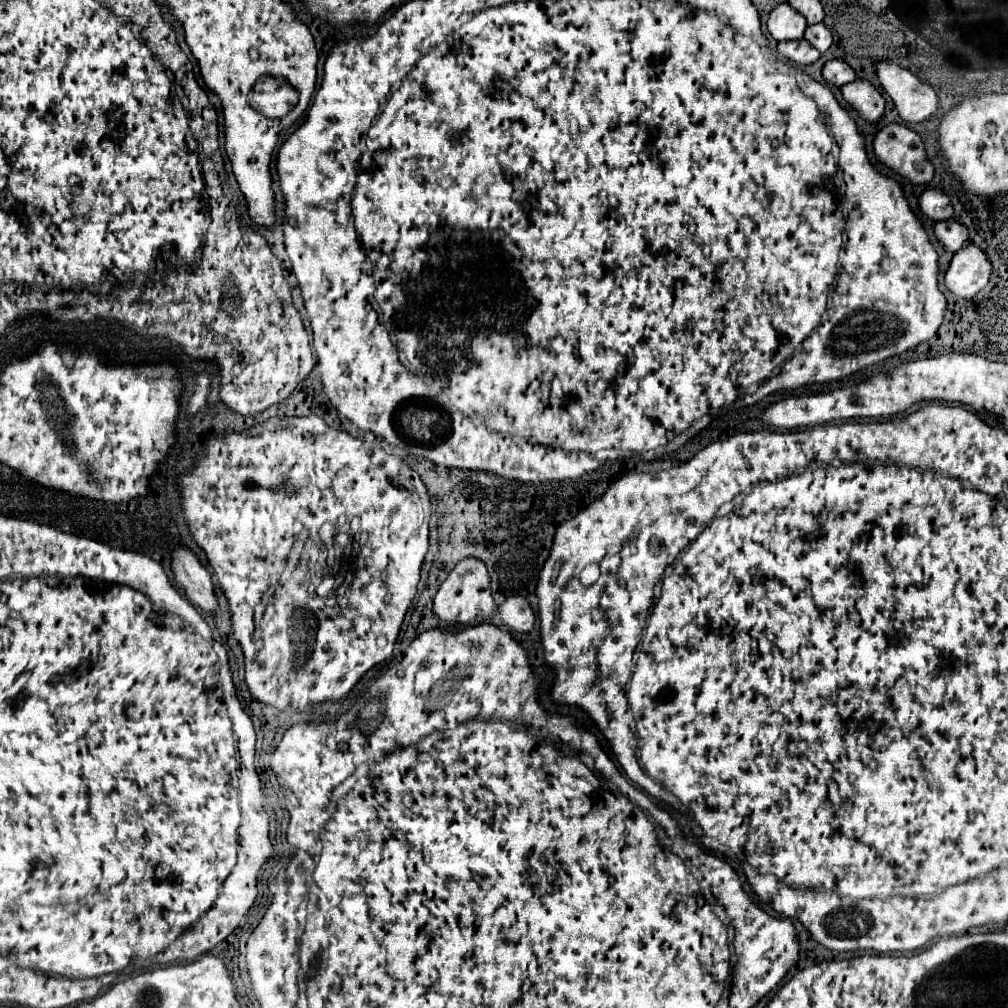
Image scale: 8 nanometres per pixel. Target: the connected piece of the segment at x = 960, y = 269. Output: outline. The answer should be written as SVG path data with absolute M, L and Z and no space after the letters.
M967 244L953 256L945 274L945 284L953 294L971 298L989 282L989 268L991 262L985 252L975 244Z

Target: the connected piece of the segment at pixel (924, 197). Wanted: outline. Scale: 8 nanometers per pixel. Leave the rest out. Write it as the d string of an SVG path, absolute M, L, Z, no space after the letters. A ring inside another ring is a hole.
M927 188L927 190L923 190L923 194L919 196L919 208L933 222L949 220L953 216L951 200L941 188Z

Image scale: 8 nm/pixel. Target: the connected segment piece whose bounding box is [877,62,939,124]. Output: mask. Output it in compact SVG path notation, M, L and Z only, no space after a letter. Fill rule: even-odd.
M885 62L877 64L877 76L883 90L893 98L899 116L907 122L925 122L939 110L937 92L909 70L893 70Z

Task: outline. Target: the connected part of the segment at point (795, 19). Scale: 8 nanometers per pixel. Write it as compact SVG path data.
M783 2L783 4L779 4L771 12L771 16L767 20L767 28L769 28L771 36L777 42L783 42L783 40L799 40L799 38L803 38L803 32L807 28L807 20L797 10L789 8L787 2Z

